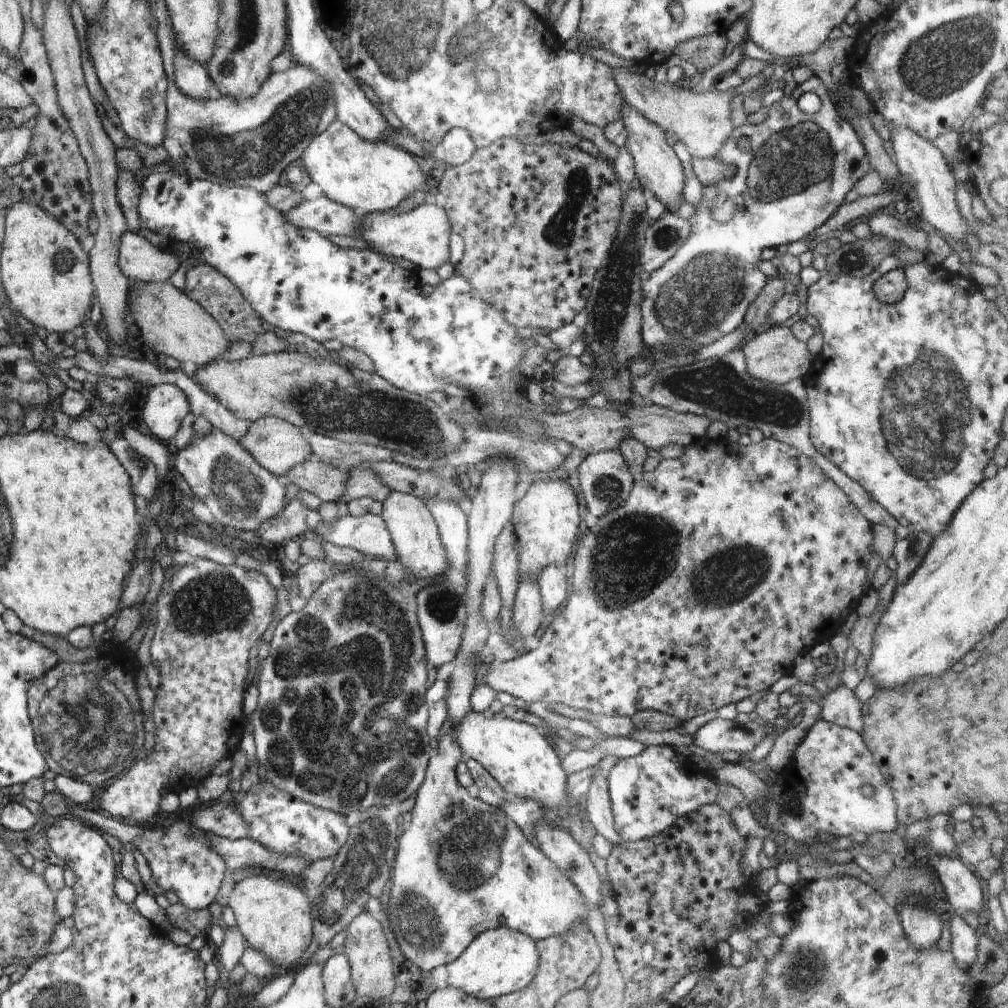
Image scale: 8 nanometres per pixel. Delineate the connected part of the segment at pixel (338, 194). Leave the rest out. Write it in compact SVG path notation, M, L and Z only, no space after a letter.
M337 118L322 134L313 138L313 141L302 153L301 158L311 181L320 186L323 194L330 200L347 206L361 219L366 215L392 211L397 208L400 202L408 198L414 190L425 189L426 187L425 174L411 153L401 150L390 141L373 143L364 140L356 134L355 130L352 130Z

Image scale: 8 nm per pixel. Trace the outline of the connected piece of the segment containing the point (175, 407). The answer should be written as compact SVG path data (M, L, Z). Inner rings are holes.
M154 385L142 410L152 436L162 440L174 438L184 416L191 412L187 396L176 385Z

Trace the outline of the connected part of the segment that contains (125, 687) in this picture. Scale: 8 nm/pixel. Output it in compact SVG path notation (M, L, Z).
M118 645L113 649L109 661L103 661L97 656L86 662L69 662L59 661L59 663L49 670L44 676L40 676L38 680L27 690L27 707L30 720L32 720L32 728L34 728L35 743L38 744L38 750L43 754L46 766L56 775L64 775L74 780L81 780L88 783L93 788L97 786L106 786L106 782L114 782L114 778L122 778L123 774L129 772L134 765L138 764L138 752L144 744L144 729L142 725L142 711L140 699L138 697L136 687L136 674L132 667L128 667L128 662L132 657L126 654L126 650L122 650L123 646Z

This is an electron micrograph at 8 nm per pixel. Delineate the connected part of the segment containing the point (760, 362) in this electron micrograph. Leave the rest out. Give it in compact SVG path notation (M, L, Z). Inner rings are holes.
M772 324L765 332L745 341L741 348L745 356L748 374L756 380L777 385L786 384L798 377L802 378L814 361L806 343L799 341L792 334L791 328L784 325Z

